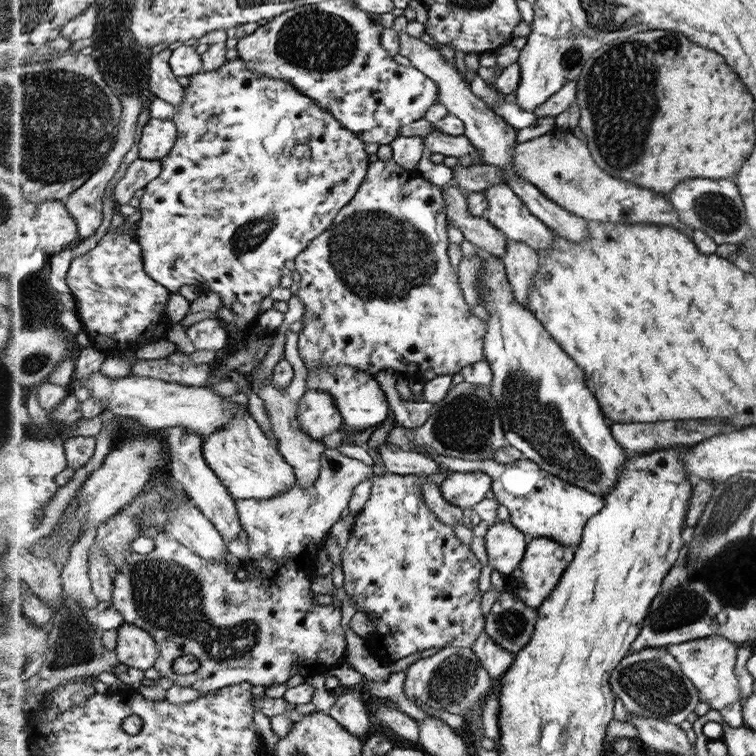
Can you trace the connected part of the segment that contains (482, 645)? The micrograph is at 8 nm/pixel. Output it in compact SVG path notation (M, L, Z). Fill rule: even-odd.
M485 632L475 640L471 649L478 655L491 678L495 678L498 682L514 662L515 654L504 650L499 644L493 642Z

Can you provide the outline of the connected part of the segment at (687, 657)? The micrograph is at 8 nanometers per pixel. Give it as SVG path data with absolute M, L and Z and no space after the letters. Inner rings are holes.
M708 636L668 645L666 649L680 664L684 676L695 684L700 697L699 702L706 702L710 708L722 712L733 702L743 700L743 691L735 673L736 643L730 642L722 636Z

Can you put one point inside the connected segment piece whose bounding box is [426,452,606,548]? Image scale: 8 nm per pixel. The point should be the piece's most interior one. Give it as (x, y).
(541, 505)

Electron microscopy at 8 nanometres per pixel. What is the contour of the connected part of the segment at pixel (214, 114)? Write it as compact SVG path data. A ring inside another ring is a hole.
M237 58L235 61L228 61L218 70L204 70L190 78L186 100L182 106L177 107L176 117L173 119L179 127L179 141L175 149L162 160L163 173L146 188L141 199L142 218L138 230L138 240L144 249L148 274L174 293L190 284L201 290L221 294L225 306L235 313L235 321L226 323L229 331L243 326L255 326L260 316L261 301L278 286L286 260L294 261L312 240L332 226L339 210L354 198L359 186L366 180L370 166L368 153L364 151L366 142L356 136L355 132L344 128L330 111L324 110L314 99L296 90L290 82L259 74L258 70L252 70L251 67L248 60Z

